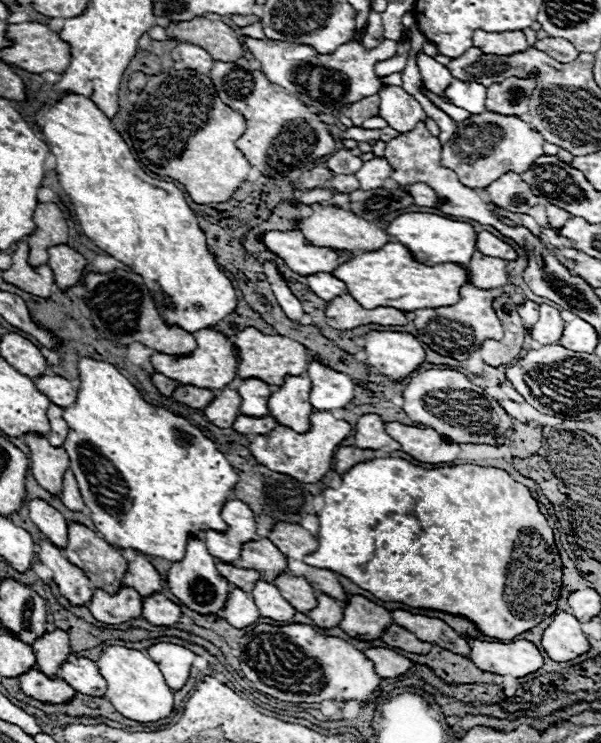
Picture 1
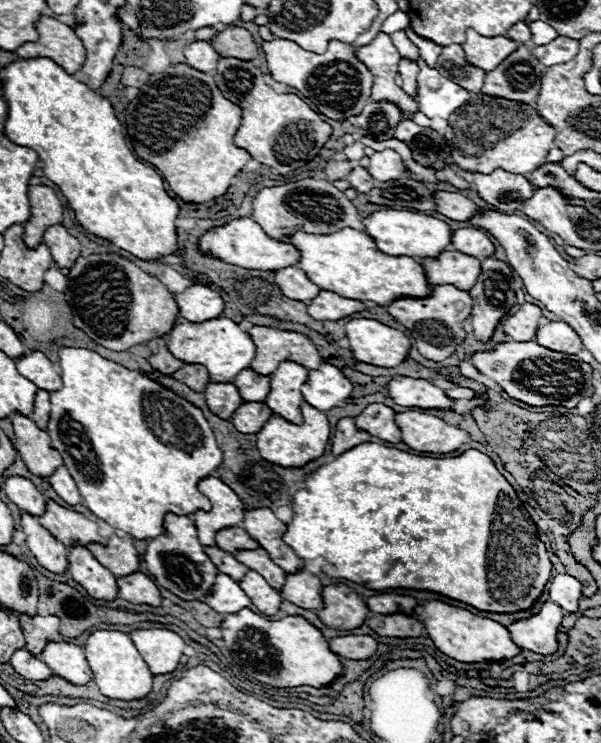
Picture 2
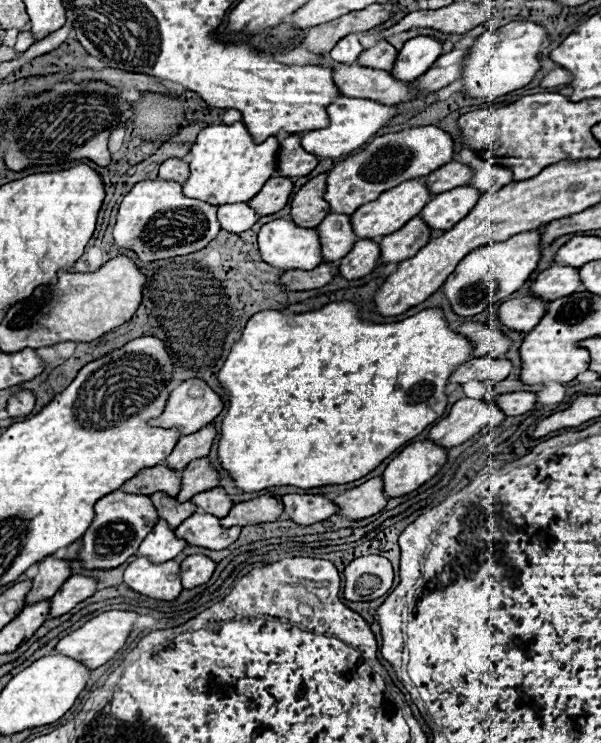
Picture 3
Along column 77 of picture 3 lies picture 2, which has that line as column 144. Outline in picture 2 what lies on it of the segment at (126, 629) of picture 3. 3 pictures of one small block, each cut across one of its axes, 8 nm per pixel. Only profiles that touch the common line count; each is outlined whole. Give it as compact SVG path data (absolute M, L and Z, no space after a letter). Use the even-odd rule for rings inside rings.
M134 630L130 638L152 674L172 674L184 656L186 642L170 630Z

